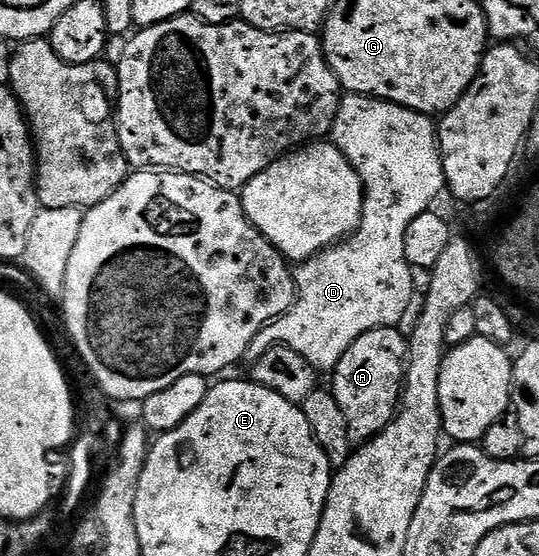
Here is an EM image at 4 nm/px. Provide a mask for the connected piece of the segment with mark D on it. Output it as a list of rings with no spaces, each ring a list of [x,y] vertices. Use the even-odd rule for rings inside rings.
[[[346,93],[342,97],[341,102],[337,105],[337,115],[333,120],[333,129],[331,131],[331,141],[337,146],[339,152],[353,166],[358,177],[361,178],[361,189],[365,193],[365,202],[361,205],[361,219],[357,223],[355,229],[344,240],[329,246],[325,250],[313,255],[312,258],[305,259],[296,267],[293,274],[293,284],[295,287],[295,297],[292,306],[281,315],[280,318],[273,319],[268,326],[264,326],[257,335],[255,340],[248,348],[250,355],[256,356],[272,348],[272,346],[286,346],[291,352],[299,352],[299,356],[303,356],[303,360],[307,360],[313,369],[318,372],[331,372],[339,364],[339,360],[343,356],[343,352],[347,352],[347,348],[351,344],[355,344],[355,340],[359,340],[359,336],[363,336],[372,330],[384,330],[393,328],[398,325],[405,311],[405,305],[410,302],[411,294],[409,294],[409,281],[412,280],[414,271],[408,262],[405,261],[405,233],[411,224],[411,220],[415,220],[420,214],[426,213],[430,209],[429,206],[437,198],[440,190],[446,189],[445,173],[443,172],[443,164],[441,163],[441,151],[437,145],[437,128],[434,119],[427,114],[420,114],[411,108],[403,108],[394,102],[384,102],[382,98],[370,98],[363,94]]]

